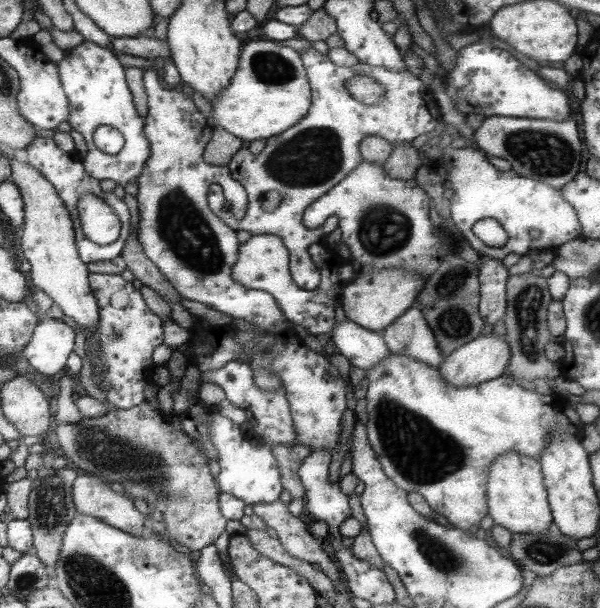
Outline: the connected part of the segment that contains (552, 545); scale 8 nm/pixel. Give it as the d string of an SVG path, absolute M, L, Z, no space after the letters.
M552 522L546 532L512 534L512 542L506 552L510 552L512 560L518 560L524 570L538 576L550 576L558 568L582 562L576 542L576 538L562 534Z

